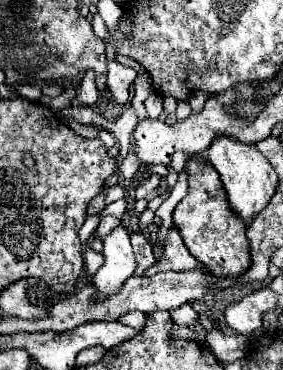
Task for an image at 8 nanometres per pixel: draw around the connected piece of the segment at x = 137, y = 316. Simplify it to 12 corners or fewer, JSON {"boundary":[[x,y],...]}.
{"boundary":[[140,311],[121,316],[118,321],[142,330],[147,316]]}

